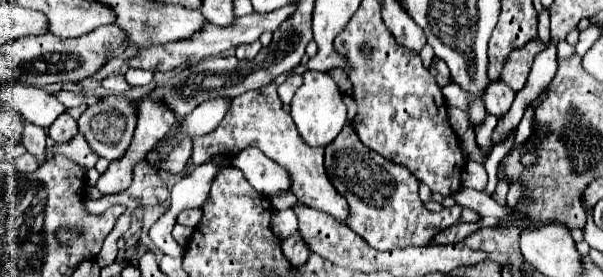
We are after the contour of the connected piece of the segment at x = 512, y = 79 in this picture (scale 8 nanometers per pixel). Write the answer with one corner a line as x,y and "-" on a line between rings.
533,39
529,43
525,43
519,49
513,49
503,65
501,77
499,81
503,81
505,85
509,85
513,91
521,91
527,83
529,71
531,71
531,63
535,53
543,51
547,47
547,43
543,43
541,39

